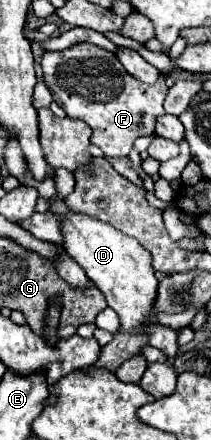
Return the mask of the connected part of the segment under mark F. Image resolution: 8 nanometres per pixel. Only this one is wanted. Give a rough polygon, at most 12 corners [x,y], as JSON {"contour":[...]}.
{"contour":[[45,52],[53,100],[91,126],[107,158],[165,114],[165,78],[125,72],[113,52]]}

